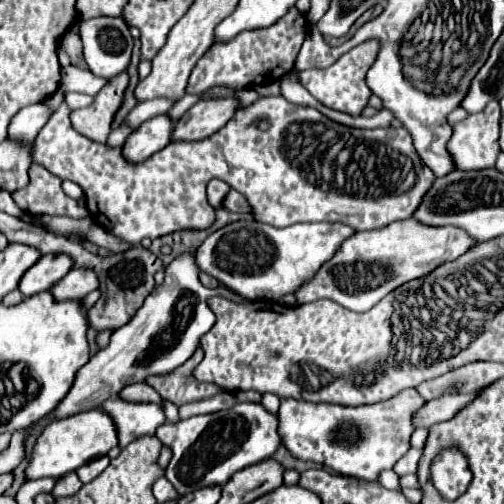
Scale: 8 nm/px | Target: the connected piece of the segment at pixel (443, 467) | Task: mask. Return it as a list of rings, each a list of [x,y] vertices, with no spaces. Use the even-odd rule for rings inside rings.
[[[456,449],[442,451],[432,463],[432,483],[446,499],[458,499],[470,485],[472,471]]]

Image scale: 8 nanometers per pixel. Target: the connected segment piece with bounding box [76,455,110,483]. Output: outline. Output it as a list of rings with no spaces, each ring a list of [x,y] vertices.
[[[104,455],[104,457],[98,457],[98,459],[82,465],[76,473],[78,473],[78,477],[80,477],[82,483],[88,483],[88,481],[96,479],[108,467],[108,463],[110,463],[110,459],[108,459],[108,455]]]

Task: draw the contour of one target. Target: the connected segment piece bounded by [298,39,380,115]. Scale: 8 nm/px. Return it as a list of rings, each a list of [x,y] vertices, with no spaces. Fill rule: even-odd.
[[[368,39],[366,43],[360,43],[356,49],[348,51],[346,55],[342,55],[332,67],[328,69],[310,69],[310,71],[300,71],[298,73],[298,81],[326,107],[336,109],[336,111],[344,111],[350,115],[360,115],[362,109],[368,103],[368,97],[372,95],[370,89],[366,87],[366,71],[370,69],[370,65],[374,63],[374,59],[378,57],[380,51],[380,43],[378,39]]]

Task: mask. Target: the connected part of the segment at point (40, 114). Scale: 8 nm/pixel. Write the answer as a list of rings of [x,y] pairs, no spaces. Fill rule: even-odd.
[[[38,103],[38,105],[28,105],[24,107],[22,111],[18,111],[8,127],[8,133],[14,137],[14,139],[26,139],[26,141],[32,141],[40,127],[46,125],[46,121],[50,119],[52,115],[52,107],[48,103]]]

